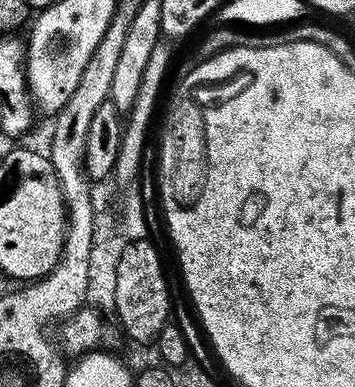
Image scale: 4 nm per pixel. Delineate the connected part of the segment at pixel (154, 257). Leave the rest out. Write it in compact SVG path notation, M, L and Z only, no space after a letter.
M151 239L129 240L122 250L118 263L118 278L115 283L114 316L120 319L124 332L136 344L155 345L162 330L170 323L168 316L172 312L172 296L168 293L168 280L164 277L164 264L160 261L160 252L151 244Z

